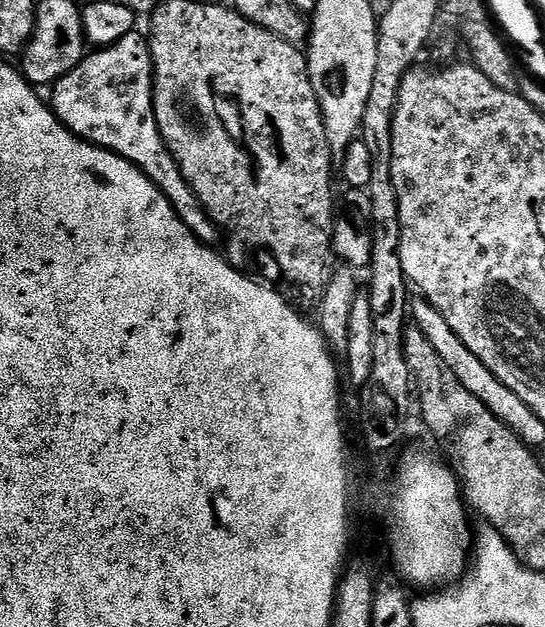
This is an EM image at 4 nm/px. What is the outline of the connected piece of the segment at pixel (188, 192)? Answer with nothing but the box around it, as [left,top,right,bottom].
[50,32,218,244]

